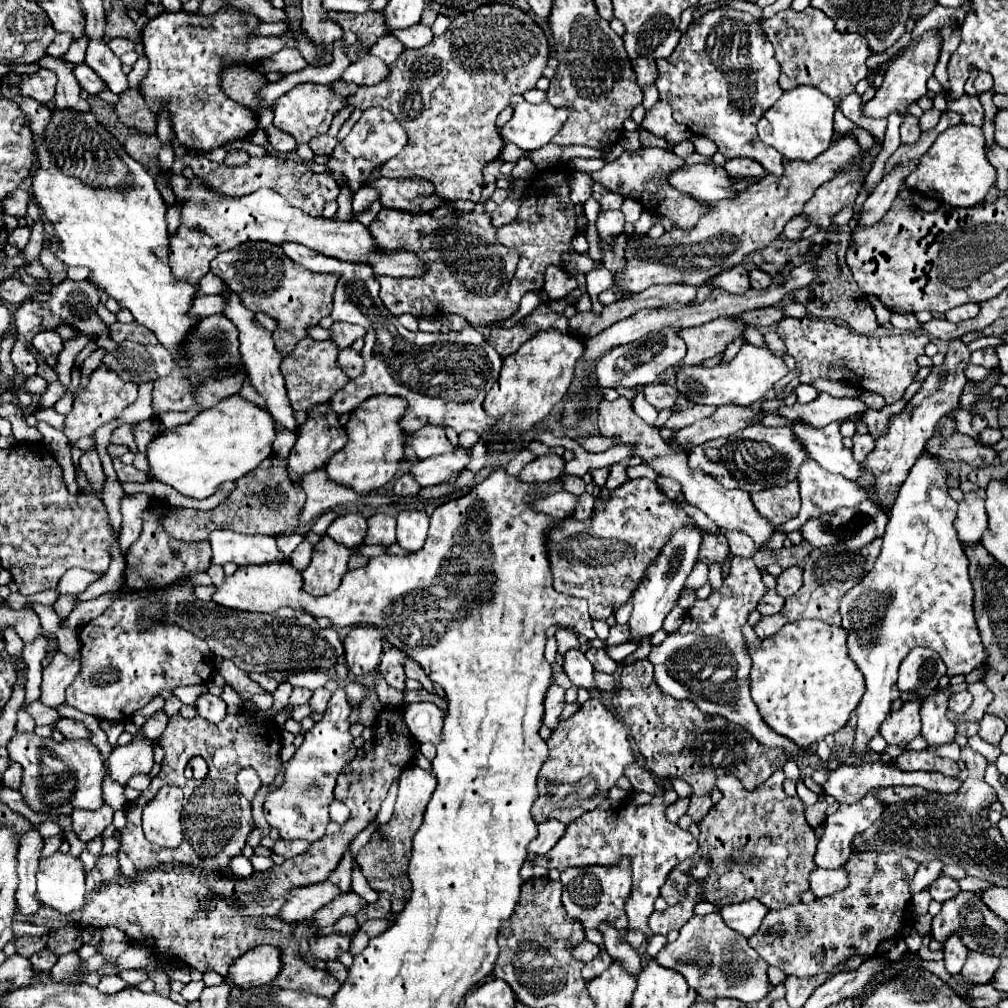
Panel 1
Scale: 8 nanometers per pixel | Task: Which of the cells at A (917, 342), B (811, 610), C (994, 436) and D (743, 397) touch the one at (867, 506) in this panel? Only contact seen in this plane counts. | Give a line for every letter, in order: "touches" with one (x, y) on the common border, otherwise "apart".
A: apart
B: touches (848, 549)
C: apart
D: apart

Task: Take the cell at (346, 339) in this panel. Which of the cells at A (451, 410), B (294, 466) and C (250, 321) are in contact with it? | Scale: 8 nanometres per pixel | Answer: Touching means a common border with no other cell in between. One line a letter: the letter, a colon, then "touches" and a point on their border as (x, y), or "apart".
A: touches (354, 323)
B: apart
C: apart

